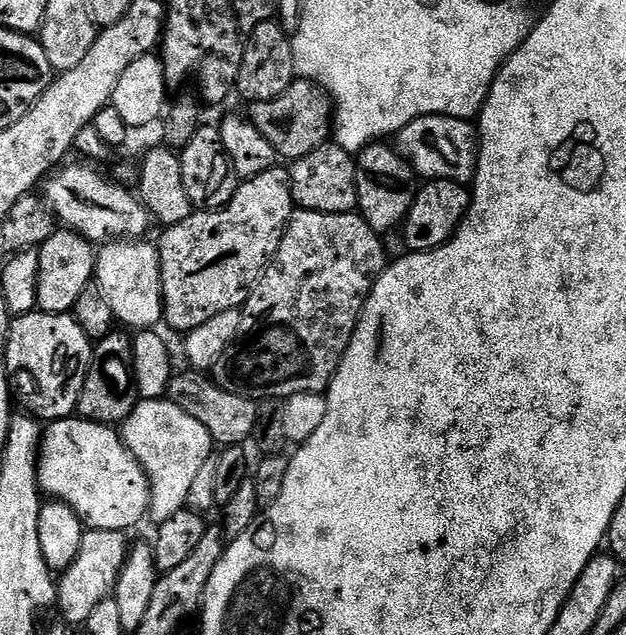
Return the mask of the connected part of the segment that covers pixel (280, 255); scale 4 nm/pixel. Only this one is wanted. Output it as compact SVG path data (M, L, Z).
M296 209L290 220L287 221L287 228L279 239L279 246L271 256L267 269L260 274L255 285L250 287L245 305L242 307L243 319L241 320L241 337L234 346L230 346L216 360L213 367L213 381L216 386L225 390L232 390L235 394L243 394L247 398L264 400L263 398L276 398L282 400L290 394L323 394L331 384L331 377L339 368L339 362L346 352L347 346L351 343L353 332L359 323L359 316L363 312L363 304L375 287L375 282L383 274L389 265L389 257L383 251L384 239L375 233L373 228L364 220L362 213L352 212L350 214L326 214L325 212L313 212L312 210Z

